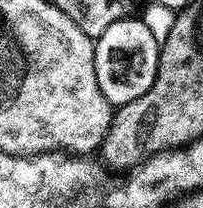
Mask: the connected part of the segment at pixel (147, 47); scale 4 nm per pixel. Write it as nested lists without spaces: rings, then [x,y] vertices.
[[[123,16],[107,32],[96,39],[93,51],[95,52],[95,76],[99,80],[99,88],[103,96],[114,108],[127,104],[136,97],[143,96],[147,88],[155,80],[157,71],[157,51],[159,38],[153,35],[153,30],[145,22],[137,18]]]

